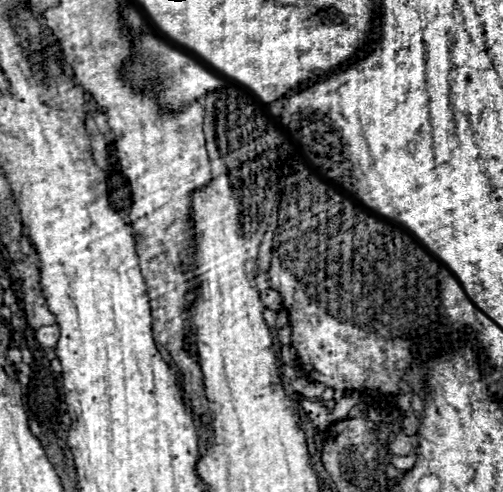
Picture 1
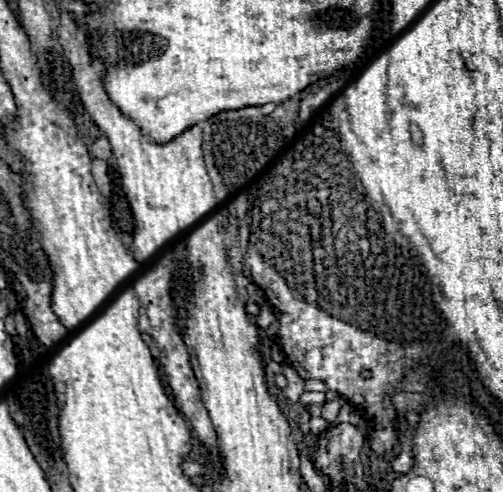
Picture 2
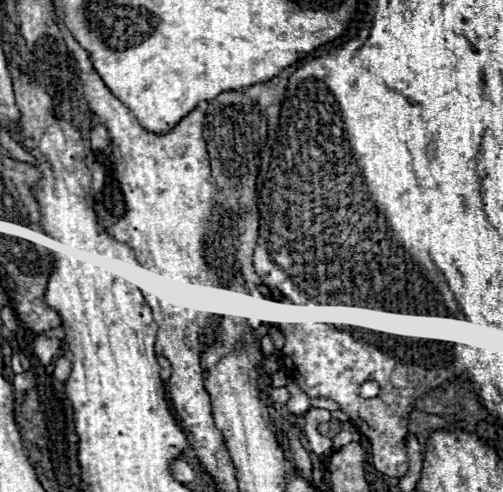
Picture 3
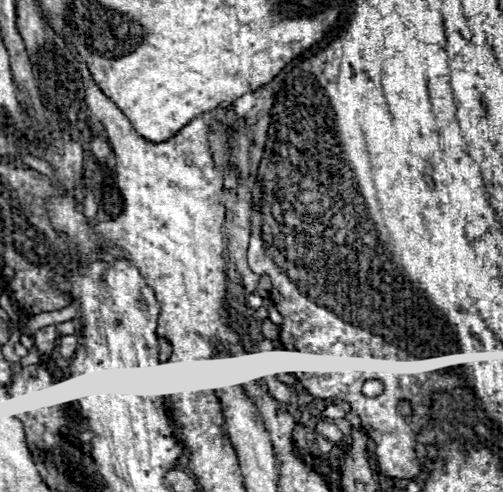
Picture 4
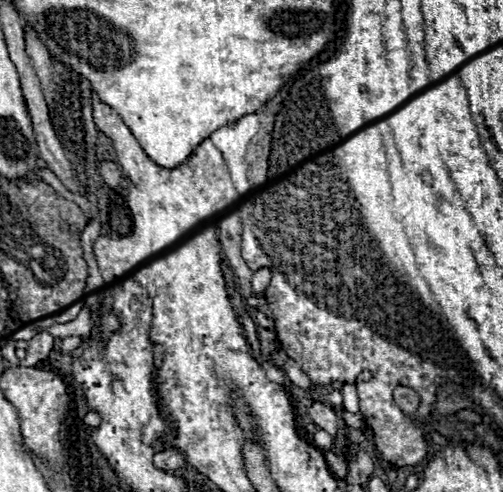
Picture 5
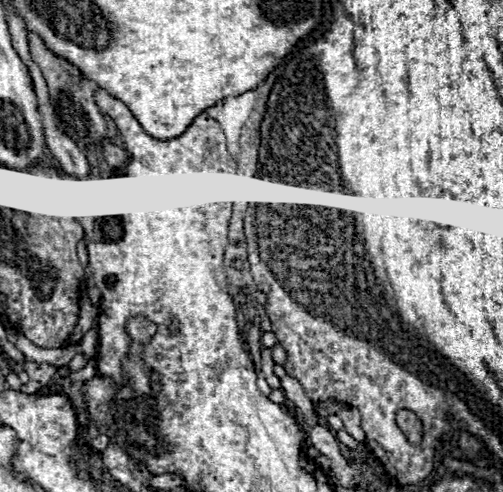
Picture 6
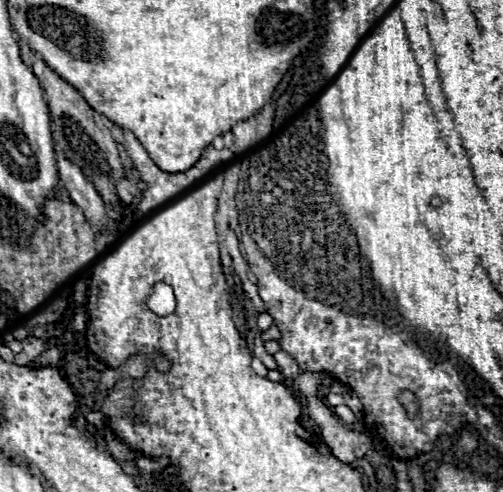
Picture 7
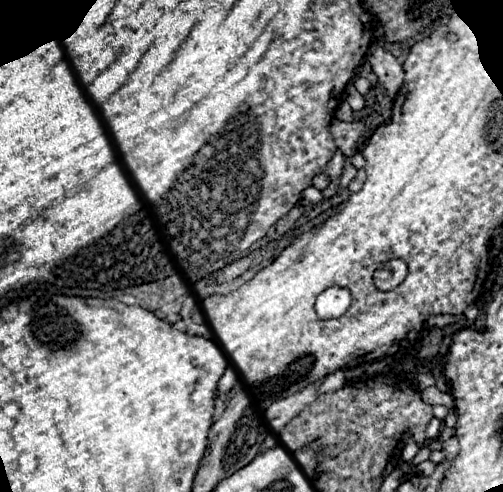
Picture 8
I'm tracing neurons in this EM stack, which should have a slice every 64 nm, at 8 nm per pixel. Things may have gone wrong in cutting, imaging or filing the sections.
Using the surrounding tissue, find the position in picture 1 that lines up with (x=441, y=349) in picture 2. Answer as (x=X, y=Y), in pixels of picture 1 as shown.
(x=451, y=348)

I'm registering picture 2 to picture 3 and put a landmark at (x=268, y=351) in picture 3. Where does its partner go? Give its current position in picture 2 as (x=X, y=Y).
(x=261, y=333)

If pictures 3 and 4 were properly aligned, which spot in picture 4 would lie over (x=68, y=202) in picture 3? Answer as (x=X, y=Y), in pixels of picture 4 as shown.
(x=66, y=203)

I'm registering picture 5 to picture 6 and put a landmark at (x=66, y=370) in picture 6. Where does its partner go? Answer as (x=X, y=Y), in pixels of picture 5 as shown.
(x=63, y=346)

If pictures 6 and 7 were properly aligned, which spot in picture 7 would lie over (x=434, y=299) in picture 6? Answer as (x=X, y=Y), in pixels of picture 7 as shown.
(x=431, y=275)

